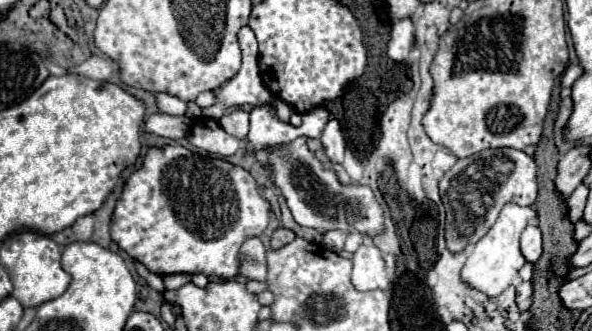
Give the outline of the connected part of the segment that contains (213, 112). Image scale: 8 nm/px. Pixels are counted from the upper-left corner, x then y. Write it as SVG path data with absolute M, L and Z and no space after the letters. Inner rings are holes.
M244 25L238 31L238 43L242 49L242 69L234 79L224 83L218 93L214 105L202 109L204 117L210 119L220 119L226 109L230 107L240 107L240 105L252 105L252 107L272 107L276 109L276 99L266 91L266 85L262 83L262 75L258 71L258 43L248 25Z

